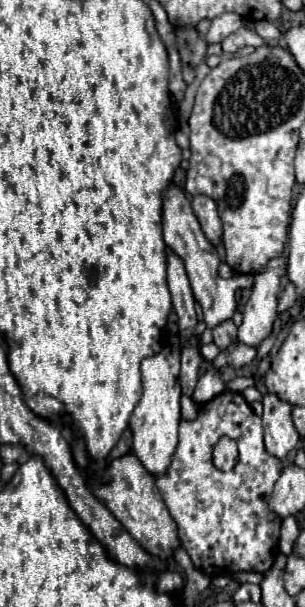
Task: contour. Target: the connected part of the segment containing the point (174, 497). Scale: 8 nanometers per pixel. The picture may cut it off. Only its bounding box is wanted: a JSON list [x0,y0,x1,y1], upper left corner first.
[156,390,282,578]

